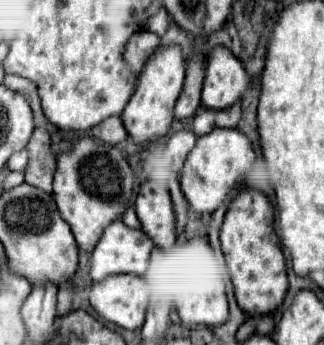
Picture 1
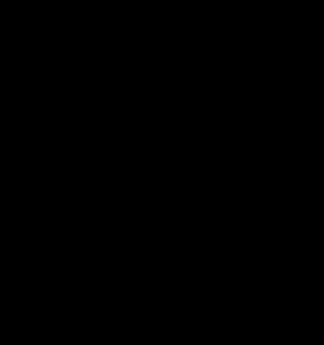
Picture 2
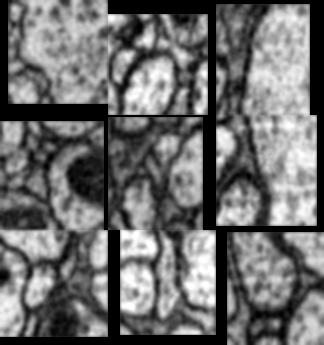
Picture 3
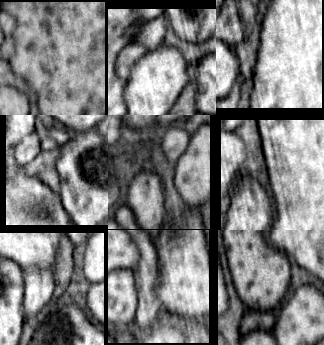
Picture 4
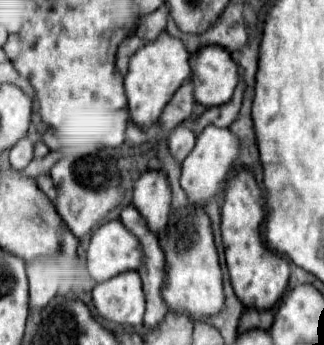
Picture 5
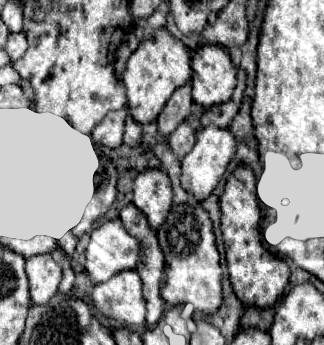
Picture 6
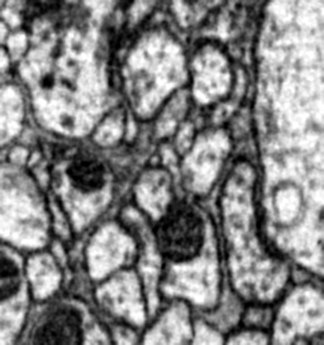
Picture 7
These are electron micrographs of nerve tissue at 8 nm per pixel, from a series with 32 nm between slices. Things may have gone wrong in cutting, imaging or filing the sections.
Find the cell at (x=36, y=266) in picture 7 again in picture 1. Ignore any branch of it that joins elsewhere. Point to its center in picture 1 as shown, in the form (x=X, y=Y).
(x=39, y=313)

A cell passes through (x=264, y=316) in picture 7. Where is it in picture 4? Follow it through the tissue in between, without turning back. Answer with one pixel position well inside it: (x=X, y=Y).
(x=251, y=321)

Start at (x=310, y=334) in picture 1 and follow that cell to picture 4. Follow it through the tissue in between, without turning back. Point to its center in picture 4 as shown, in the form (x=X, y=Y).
(x=307, y=318)

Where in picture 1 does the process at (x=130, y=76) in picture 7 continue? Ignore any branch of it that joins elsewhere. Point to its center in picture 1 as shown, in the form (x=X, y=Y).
(x=149, y=115)

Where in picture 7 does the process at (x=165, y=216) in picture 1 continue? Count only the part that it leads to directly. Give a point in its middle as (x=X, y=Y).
(x=154, y=193)

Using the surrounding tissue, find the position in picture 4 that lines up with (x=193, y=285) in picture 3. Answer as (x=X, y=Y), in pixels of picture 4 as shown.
(x=174, y=293)

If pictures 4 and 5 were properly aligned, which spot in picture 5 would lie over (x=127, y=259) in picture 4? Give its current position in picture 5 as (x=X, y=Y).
(x=135, y=261)

